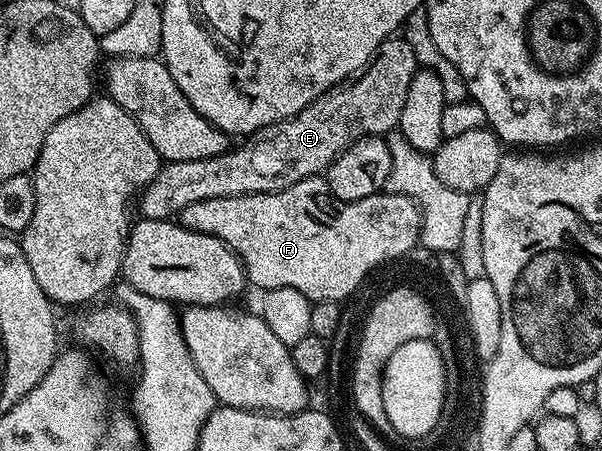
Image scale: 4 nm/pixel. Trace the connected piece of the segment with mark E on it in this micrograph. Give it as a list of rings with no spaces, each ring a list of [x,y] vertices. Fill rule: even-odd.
[[[402,36],[387,38],[379,46],[374,58],[363,67],[354,80],[348,80],[331,90],[326,90],[320,98],[313,100],[313,104],[297,112],[297,116],[254,130],[242,139],[243,146],[237,147],[236,150],[234,147],[221,156],[205,160],[163,162],[157,176],[153,176],[153,180],[137,199],[138,213],[153,220],[171,220],[182,210],[189,208],[189,204],[197,204],[197,200],[213,200],[242,194],[272,194],[289,188],[289,184],[297,184],[297,180],[322,175],[327,167],[333,164],[333,160],[337,160],[337,156],[357,140],[386,136],[398,127],[401,108],[405,108],[405,92],[409,92],[409,84],[413,84],[413,76],[420,66],[406,38]]]

